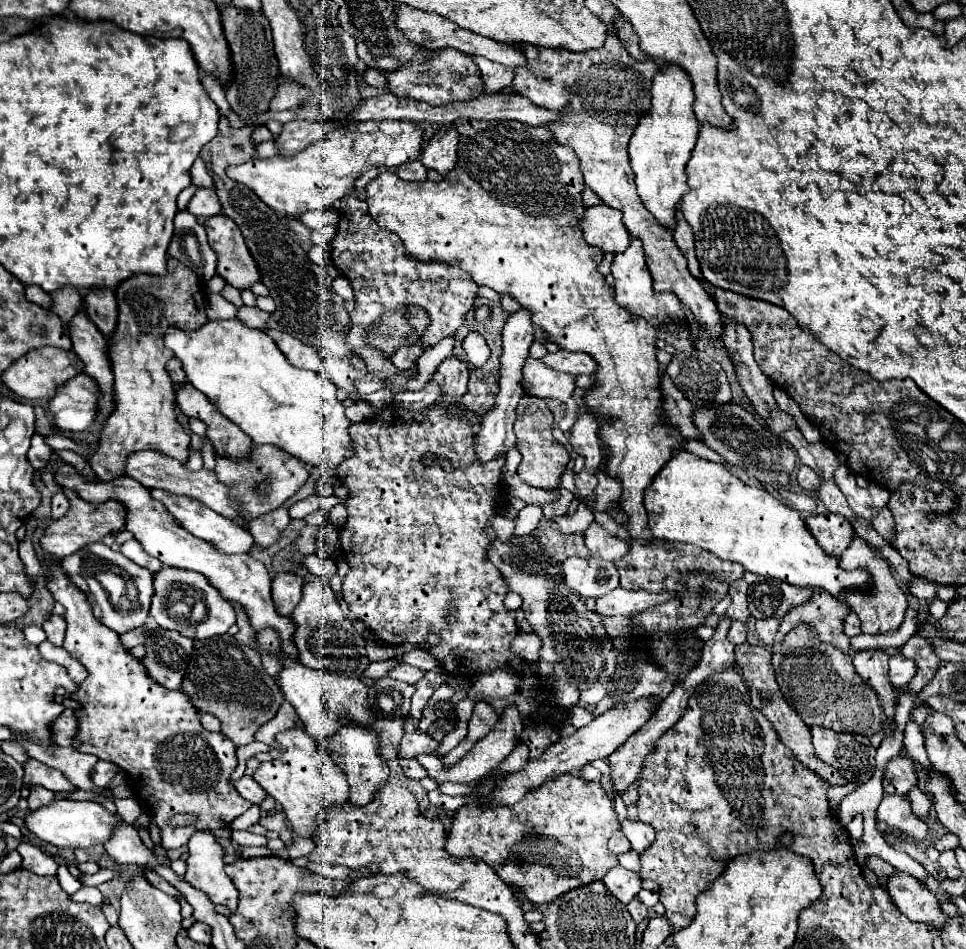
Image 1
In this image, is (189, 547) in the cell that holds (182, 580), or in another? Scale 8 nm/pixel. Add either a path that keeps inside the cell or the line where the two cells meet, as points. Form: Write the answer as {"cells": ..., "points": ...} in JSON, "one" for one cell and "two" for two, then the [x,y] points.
{"cells":"two","points":[[163,566],[177,567],[178,569],[201,573],[228,603],[236,606]]}

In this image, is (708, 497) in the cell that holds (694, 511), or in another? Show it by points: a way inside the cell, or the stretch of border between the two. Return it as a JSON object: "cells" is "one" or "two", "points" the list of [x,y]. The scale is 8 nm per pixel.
{"cells":"one","points":[[704,505]]}

